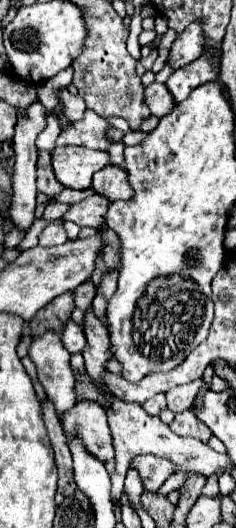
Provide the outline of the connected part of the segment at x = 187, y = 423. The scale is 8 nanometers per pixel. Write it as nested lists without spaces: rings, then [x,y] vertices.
[[[191,410],[187,412],[181,412],[173,418],[173,422],[169,424],[169,428],[177,434],[177,436],[191,436],[191,438],[197,438],[201,442],[207,442],[211,438],[211,430],[199,422]]]

